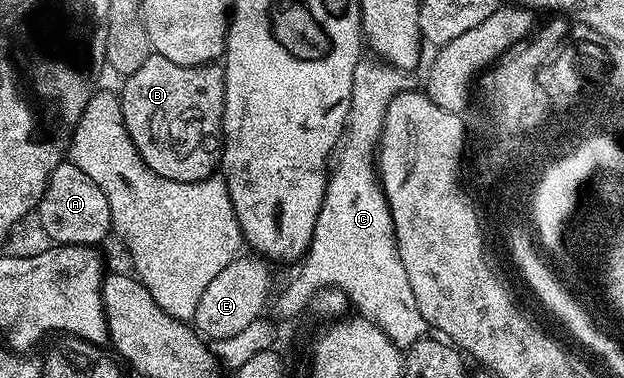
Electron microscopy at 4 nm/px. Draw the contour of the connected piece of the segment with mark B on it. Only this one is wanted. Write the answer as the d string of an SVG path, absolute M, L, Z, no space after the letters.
M150 52L147 59L134 73L124 78L125 86L119 89L123 123L131 143L139 151L143 163L163 175L163 179L176 181L204 181L214 176L221 164L221 147L223 138L223 107L225 106L225 70L220 64L176 65L163 55Z

